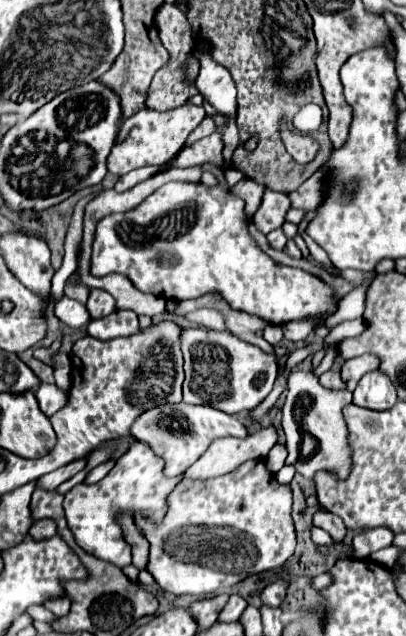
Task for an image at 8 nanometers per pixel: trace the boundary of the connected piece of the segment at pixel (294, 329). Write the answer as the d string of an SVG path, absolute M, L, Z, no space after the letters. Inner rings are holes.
M313 318L311 320L297 320L297 322L289 322L289 324L283 324L283 334L287 340L305 340L309 336L309 332L313 330Z

